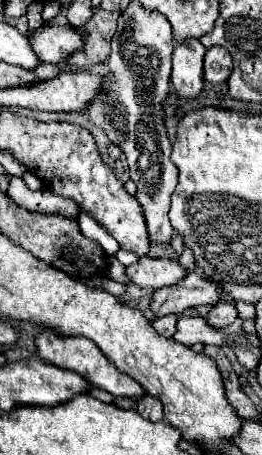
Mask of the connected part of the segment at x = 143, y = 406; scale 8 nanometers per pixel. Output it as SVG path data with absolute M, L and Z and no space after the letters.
M143 395L137 401L137 411L149 421L161 421L163 419L163 403L153 395Z

